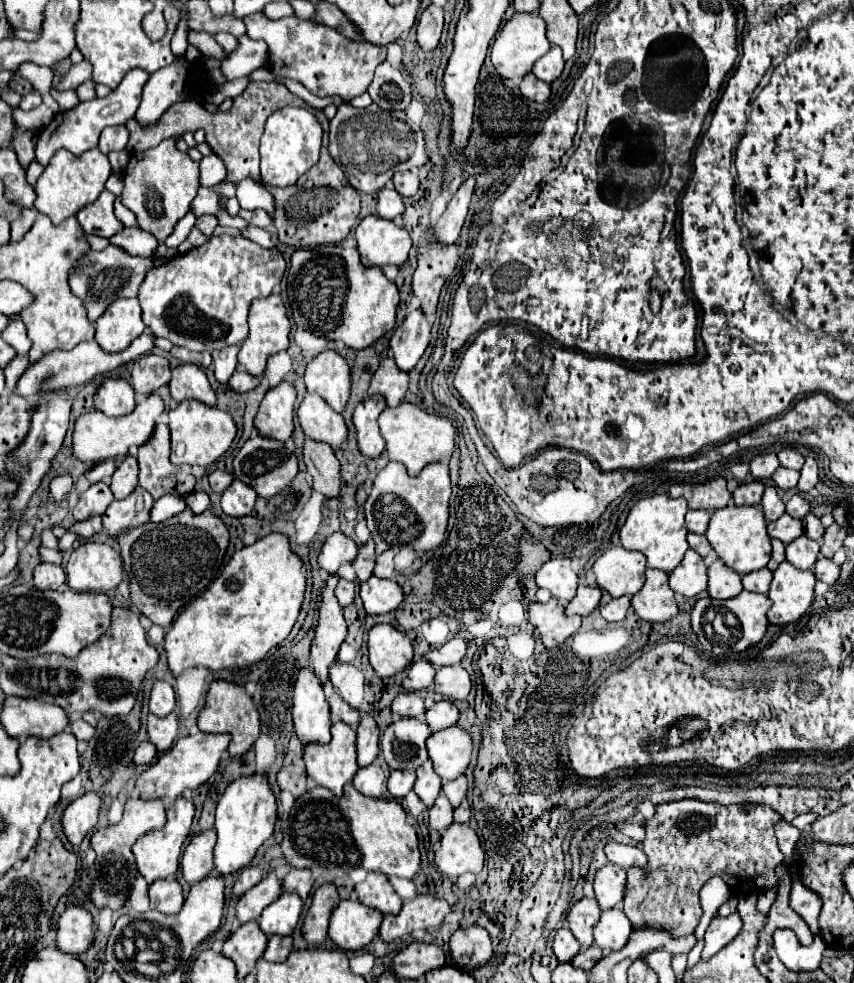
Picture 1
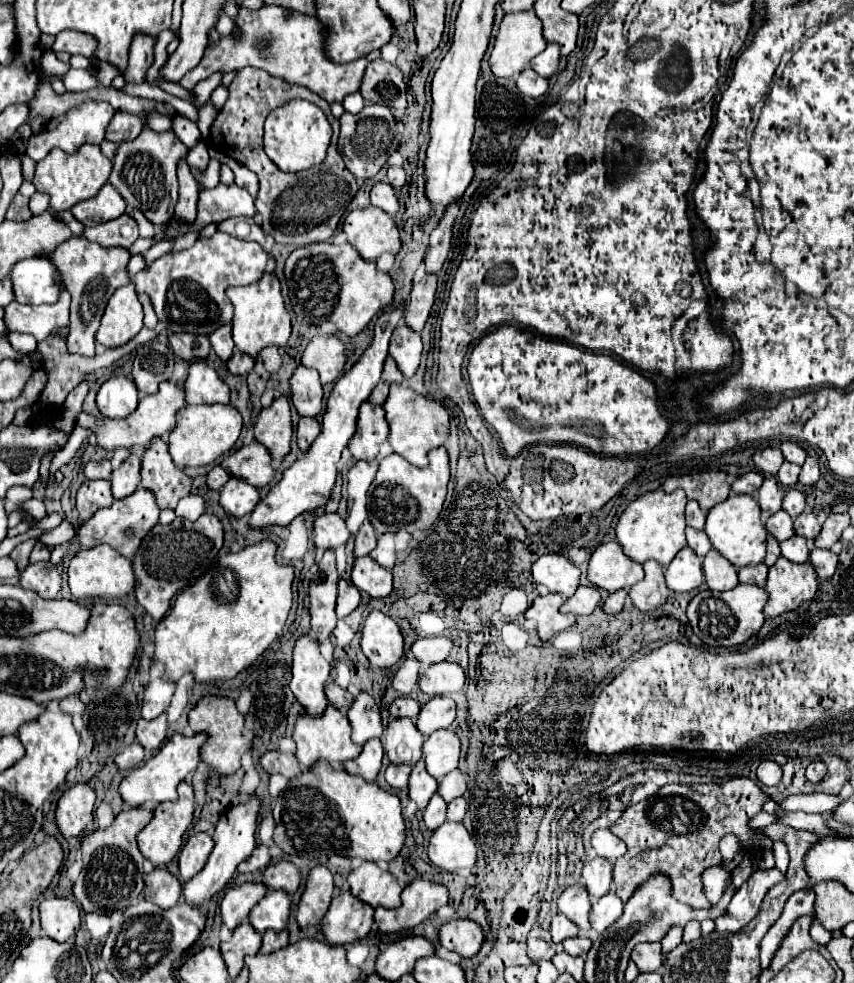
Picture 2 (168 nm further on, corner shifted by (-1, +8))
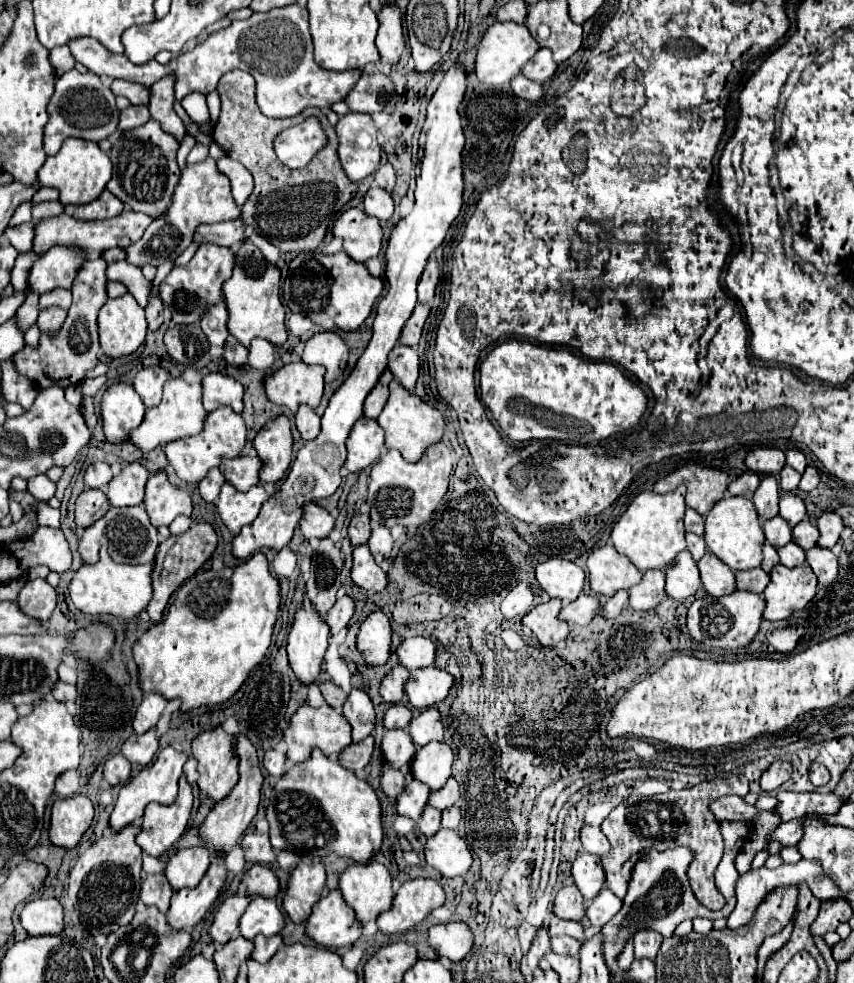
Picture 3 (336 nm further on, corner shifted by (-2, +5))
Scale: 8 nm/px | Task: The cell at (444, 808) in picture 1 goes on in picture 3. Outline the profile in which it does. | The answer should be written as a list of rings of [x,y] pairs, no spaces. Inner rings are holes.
[[[424,807],[422,817],[418,819],[418,829],[424,837],[432,837],[440,829],[440,811],[434,807]]]

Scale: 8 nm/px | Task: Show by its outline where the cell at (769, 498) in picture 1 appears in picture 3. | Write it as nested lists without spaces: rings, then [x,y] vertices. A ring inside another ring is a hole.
[[[772,475],[762,477],[760,487],[758,487],[758,491],[754,491],[754,497],[752,497],[762,521],[768,521],[778,515],[778,497],[780,497],[778,481]]]

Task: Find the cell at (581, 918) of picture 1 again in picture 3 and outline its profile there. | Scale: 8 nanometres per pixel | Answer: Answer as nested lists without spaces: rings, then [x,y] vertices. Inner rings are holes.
[[[564,885],[554,897],[554,915],[560,919],[572,919],[580,921],[584,917],[584,905],[582,905],[582,895],[578,887],[574,885]]]

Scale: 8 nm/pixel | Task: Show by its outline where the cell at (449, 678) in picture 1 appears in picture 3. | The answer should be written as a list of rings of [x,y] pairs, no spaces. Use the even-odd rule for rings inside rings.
[[[438,667],[418,669],[418,671],[410,671],[410,679],[406,681],[404,693],[412,707],[428,709],[434,703],[446,699],[452,683],[454,683],[452,675],[448,675]]]

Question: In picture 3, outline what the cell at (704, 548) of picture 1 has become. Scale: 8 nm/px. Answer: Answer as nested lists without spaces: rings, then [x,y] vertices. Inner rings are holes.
[[[686,533],[686,543],[688,543],[688,551],[692,553],[692,557],[696,561],[700,561],[700,557],[706,553],[706,543],[702,537],[694,535],[694,533]]]

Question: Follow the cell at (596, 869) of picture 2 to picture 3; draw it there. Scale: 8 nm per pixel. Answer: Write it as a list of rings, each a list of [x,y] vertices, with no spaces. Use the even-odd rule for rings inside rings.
[[[590,853],[580,855],[572,863],[572,877],[574,877],[574,883],[580,889],[582,897],[586,901],[594,899],[594,895],[598,895],[598,891],[602,889],[602,883],[604,883],[604,869],[602,869],[600,857],[590,855]]]

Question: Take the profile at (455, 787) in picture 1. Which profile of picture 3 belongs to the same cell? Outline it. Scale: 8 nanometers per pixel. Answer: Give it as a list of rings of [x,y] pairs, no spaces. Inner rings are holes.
[[[450,777],[450,779],[448,779],[448,783],[446,783],[442,789],[438,789],[438,791],[434,791],[434,793],[430,795],[428,805],[430,805],[430,807],[434,807],[434,809],[444,811],[444,809],[452,807],[452,805],[458,801],[458,797],[460,797],[458,783],[456,783],[456,779],[454,779],[454,777]]]

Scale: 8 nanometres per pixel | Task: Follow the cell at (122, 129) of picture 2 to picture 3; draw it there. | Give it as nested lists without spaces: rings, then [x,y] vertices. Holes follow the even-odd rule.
[[[130,105],[130,107],[122,109],[122,113],[120,113],[120,129],[132,129],[132,127],[144,125],[148,119],[150,119],[148,107]]]

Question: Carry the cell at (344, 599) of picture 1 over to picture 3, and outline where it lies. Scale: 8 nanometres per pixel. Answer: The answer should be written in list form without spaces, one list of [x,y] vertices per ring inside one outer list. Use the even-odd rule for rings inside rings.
[[[340,589],[334,607],[326,615],[326,623],[330,627],[330,635],[336,635],[342,627],[346,627],[350,617],[352,617],[352,613],[354,613],[354,601],[352,601],[352,597],[348,597],[348,593],[344,589]]]

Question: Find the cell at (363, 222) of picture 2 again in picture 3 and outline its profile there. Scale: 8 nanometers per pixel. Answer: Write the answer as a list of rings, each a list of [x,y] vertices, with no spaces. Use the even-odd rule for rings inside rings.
[[[352,207],[336,219],[332,235],[344,241],[344,251],[354,261],[364,263],[366,259],[376,257],[380,253],[384,231],[378,219],[366,215],[358,207]]]

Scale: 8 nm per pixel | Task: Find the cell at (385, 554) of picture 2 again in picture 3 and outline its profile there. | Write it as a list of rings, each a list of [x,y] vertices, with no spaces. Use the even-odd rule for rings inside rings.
[[[378,525],[372,529],[372,537],[368,539],[368,547],[376,559],[376,563],[382,563],[384,559],[390,557],[392,551],[392,537],[386,525]]]

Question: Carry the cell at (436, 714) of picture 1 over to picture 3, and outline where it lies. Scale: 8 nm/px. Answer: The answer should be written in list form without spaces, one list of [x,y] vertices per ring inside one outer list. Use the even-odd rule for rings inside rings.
[[[434,707],[424,709],[416,717],[412,717],[410,727],[408,727],[408,733],[410,733],[412,741],[418,747],[424,747],[430,741],[442,741],[444,727],[440,723],[440,713]]]

